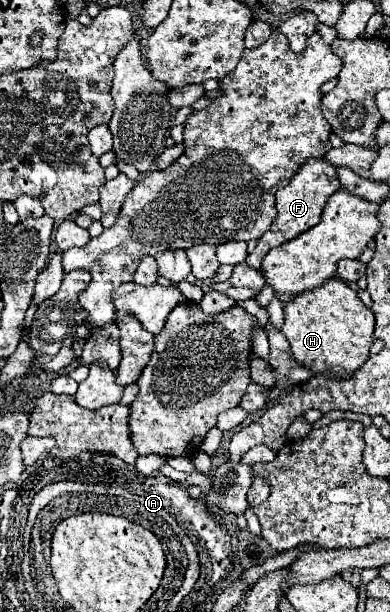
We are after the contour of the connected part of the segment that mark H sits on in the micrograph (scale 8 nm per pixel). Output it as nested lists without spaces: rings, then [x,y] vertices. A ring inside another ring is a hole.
[[[332,277],[322,287],[304,291],[284,305],[282,333],[292,347],[294,359],[314,375],[326,373],[330,379],[348,379],[370,357],[374,315],[346,281]]]

